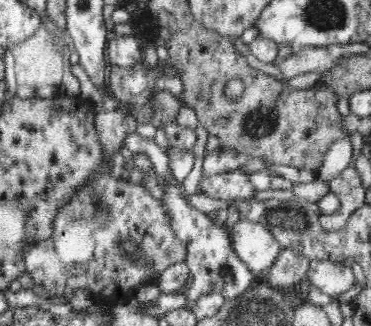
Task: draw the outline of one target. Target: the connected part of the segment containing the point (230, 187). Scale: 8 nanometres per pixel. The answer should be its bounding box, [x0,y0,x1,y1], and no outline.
[198,170,254,201]

